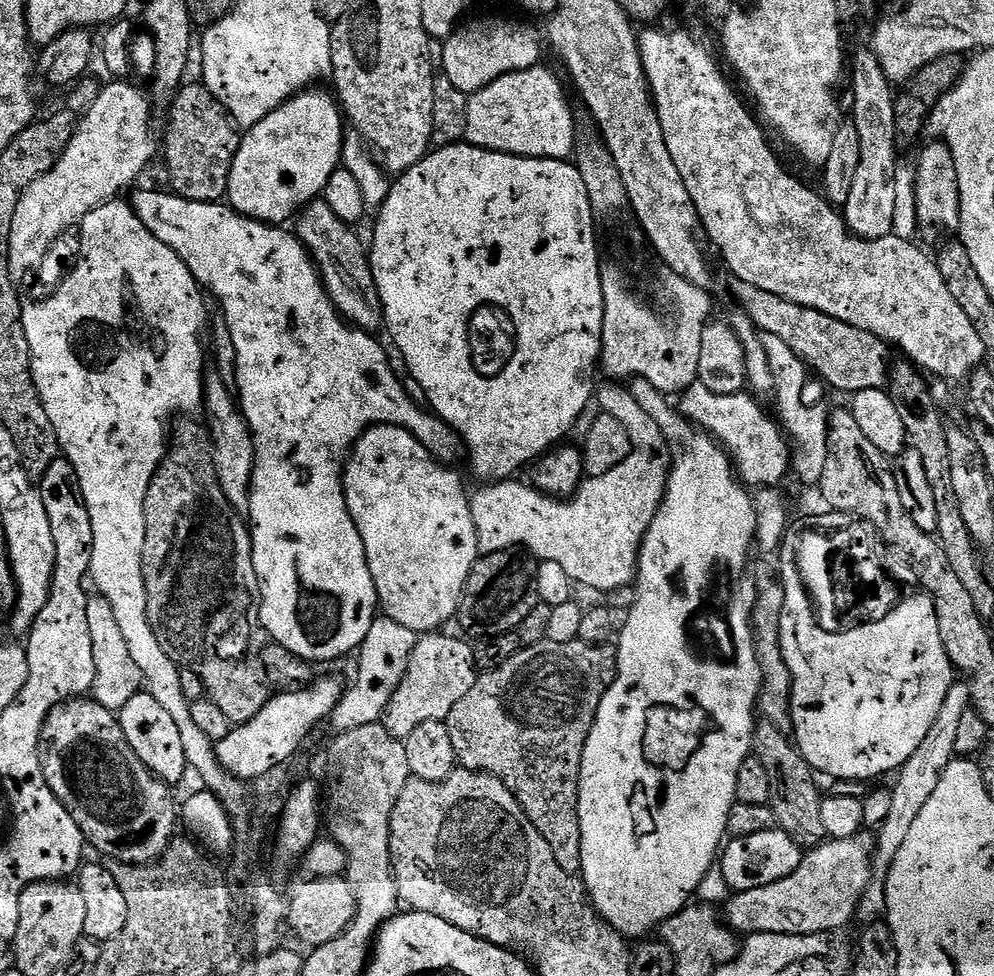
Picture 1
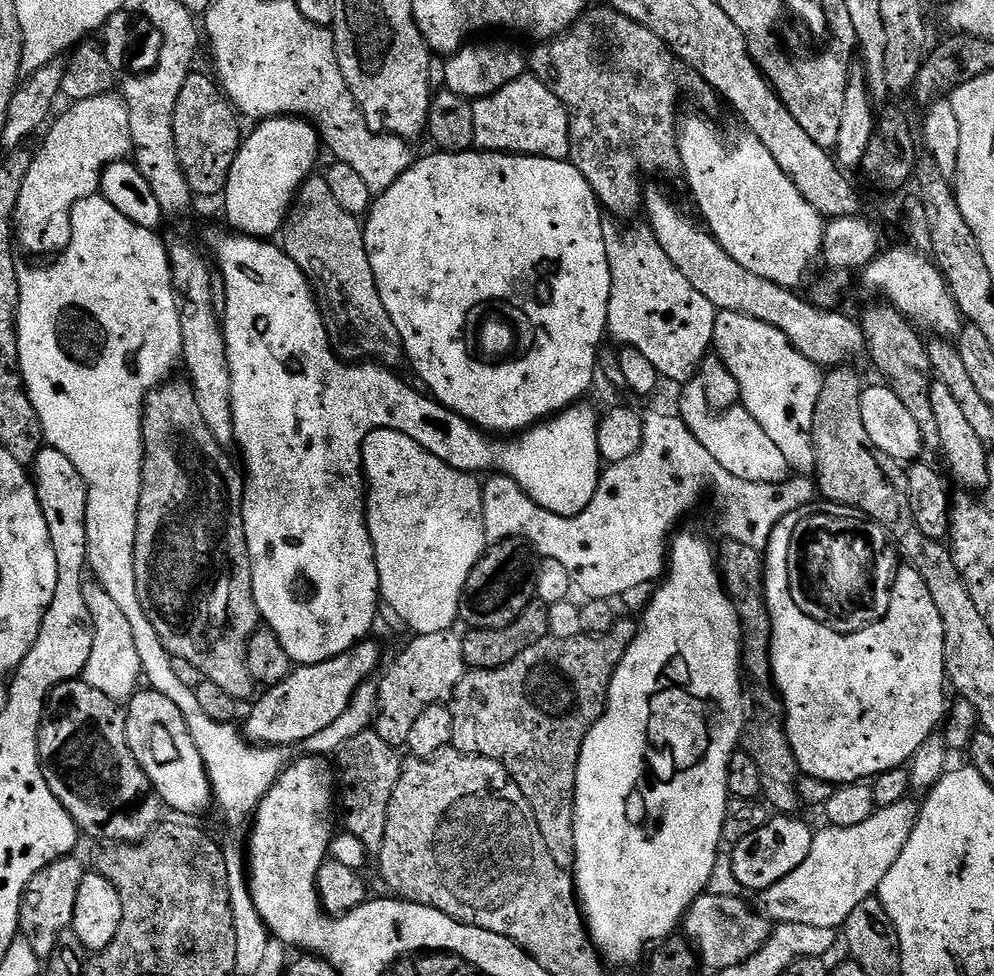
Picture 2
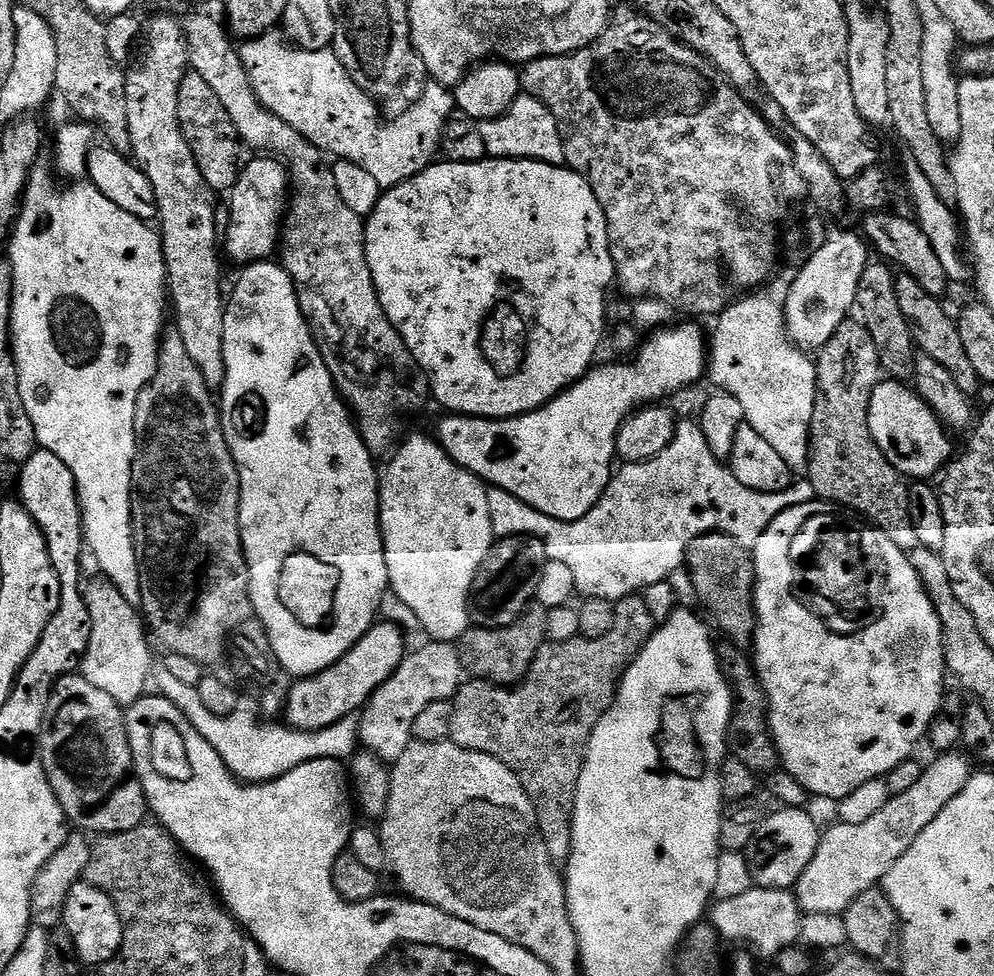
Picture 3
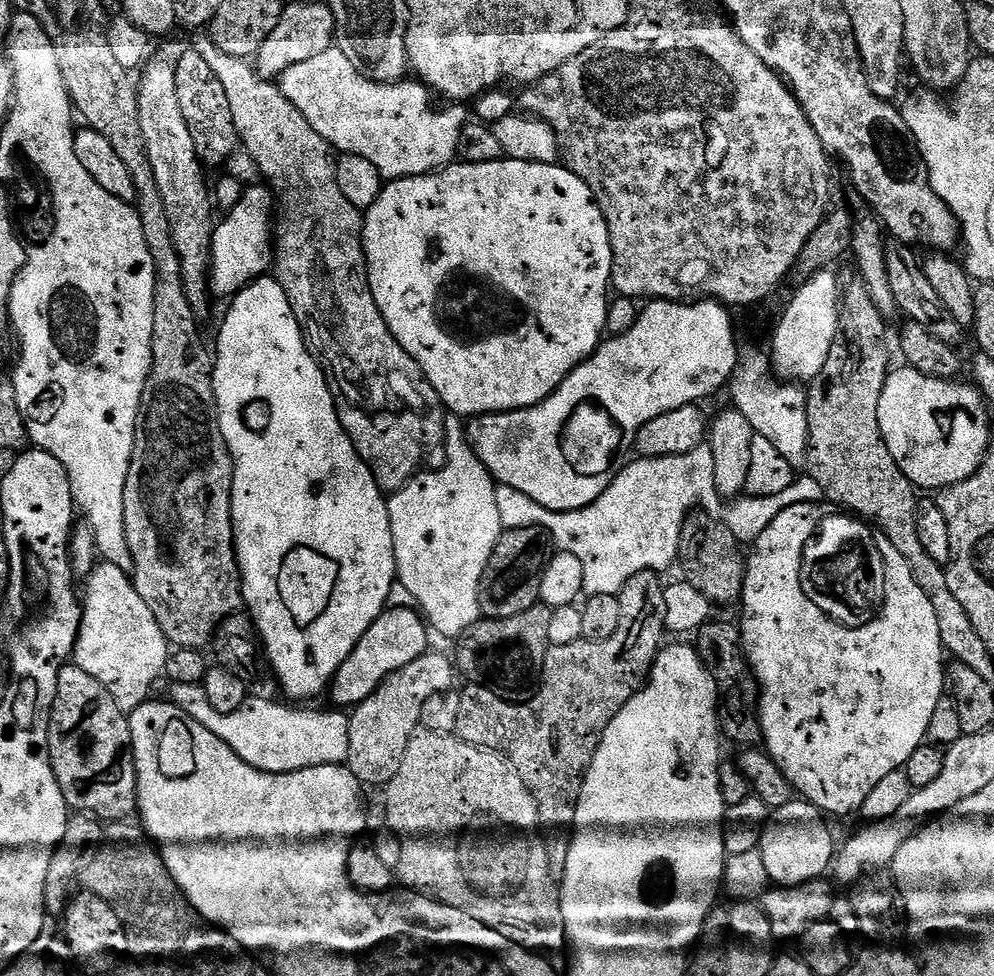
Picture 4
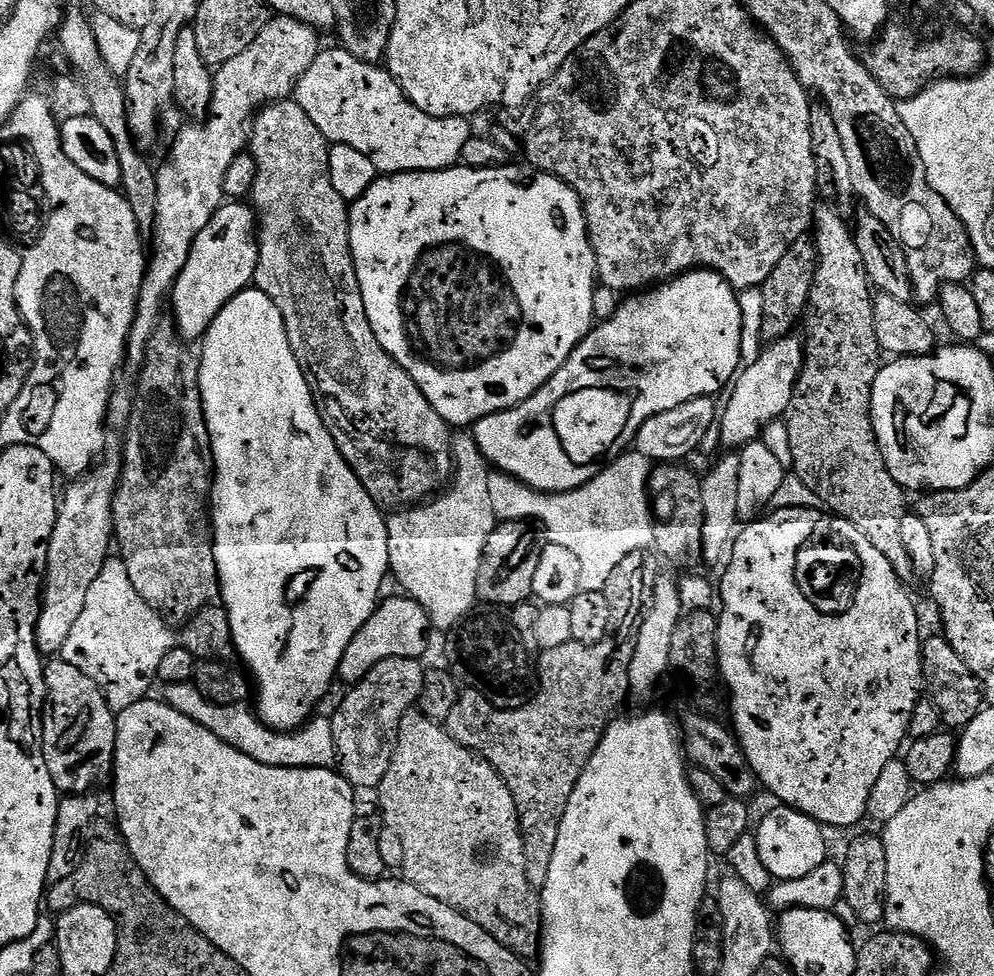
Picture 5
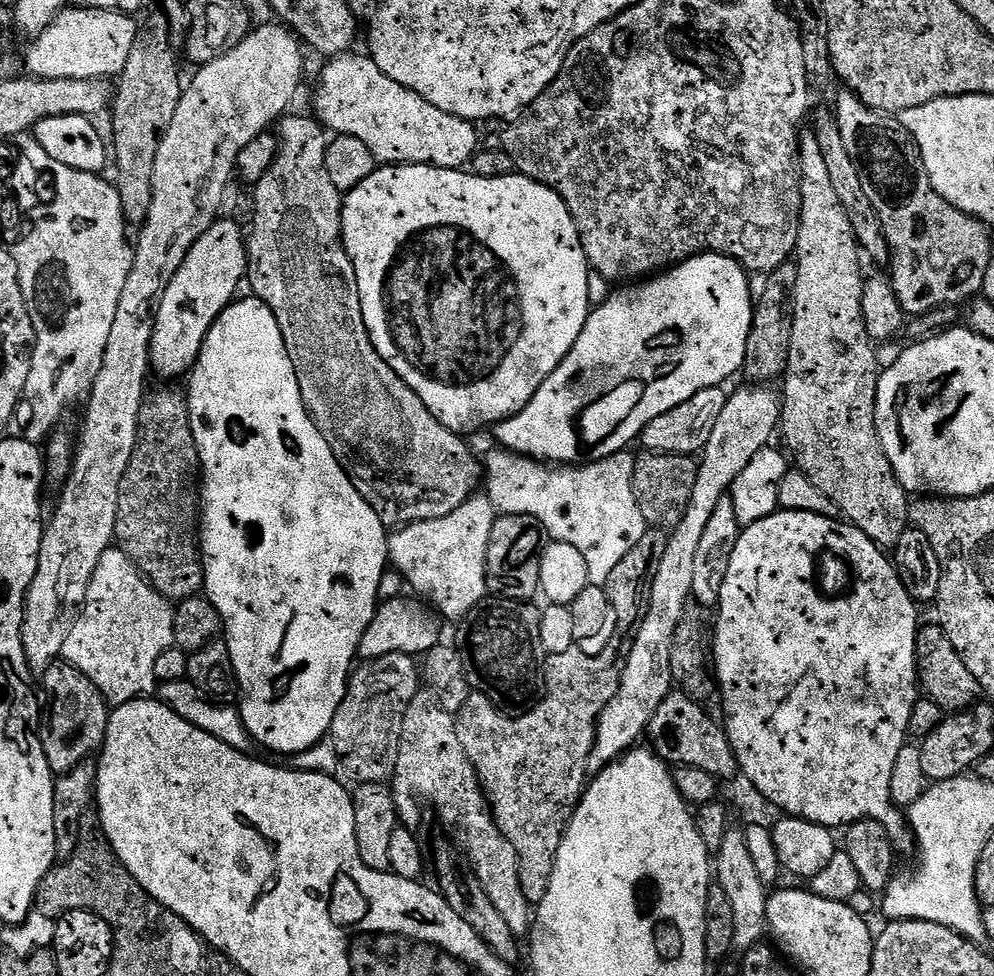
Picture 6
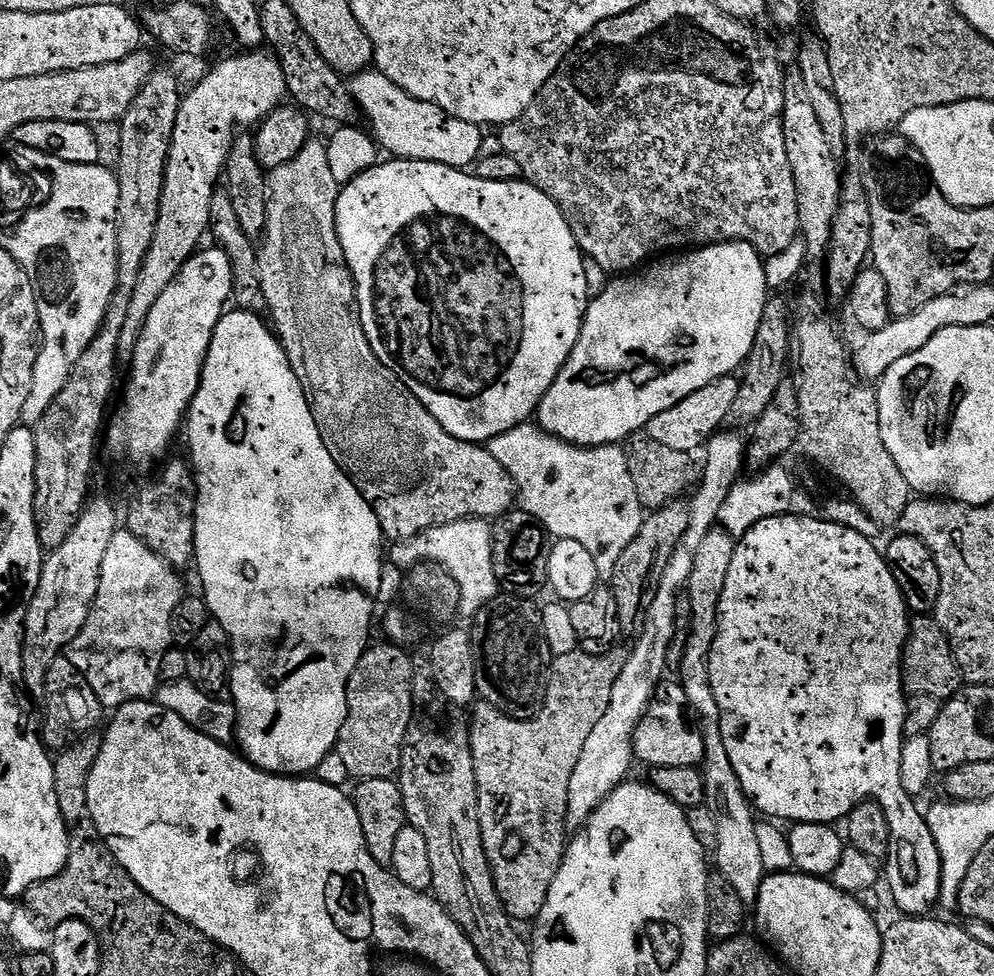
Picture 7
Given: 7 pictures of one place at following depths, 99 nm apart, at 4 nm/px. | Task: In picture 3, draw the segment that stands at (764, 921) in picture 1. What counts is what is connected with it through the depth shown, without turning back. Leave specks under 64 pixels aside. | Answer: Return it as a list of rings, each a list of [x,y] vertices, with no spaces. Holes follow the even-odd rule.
[[[953,750],[935,757],[932,765],[925,767],[920,773],[918,782],[906,790],[906,794],[892,796],[874,814],[874,818],[862,822],[858,826],[833,823],[829,832],[820,837],[820,845],[800,880],[794,885],[794,895],[805,913],[828,914],[839,916],[846,912],[864,891],[875,889],[883,881],[884,876],[910,850],[914,838],[961,792],[974,775],[974,768],[968,765],[967,755],[959,756]]]

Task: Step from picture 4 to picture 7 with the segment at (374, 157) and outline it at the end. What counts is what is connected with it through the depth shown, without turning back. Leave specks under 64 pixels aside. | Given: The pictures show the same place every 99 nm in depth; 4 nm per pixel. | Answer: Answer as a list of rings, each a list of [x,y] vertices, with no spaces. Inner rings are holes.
[[[379,70],[356,73],[351,77],[350,91],[362,116],[364,112],[368,119],[372,139],[389,157],[438,162],[461,170],[471,169],[479,160],[479,147],[485,137],[481,125],[462,122],[438,106],[406,94]]]

